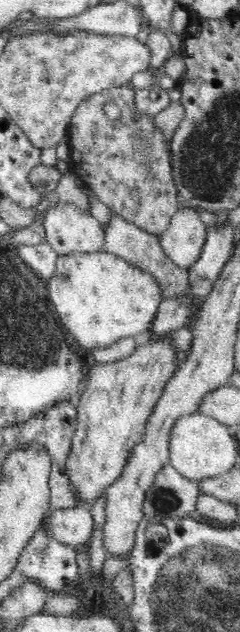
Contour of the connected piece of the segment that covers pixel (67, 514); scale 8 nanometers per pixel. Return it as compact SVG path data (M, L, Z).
M61 508L55 509L43 520L58 540L68 545L78 546L86 543L94 533L94 516L89 508Z

